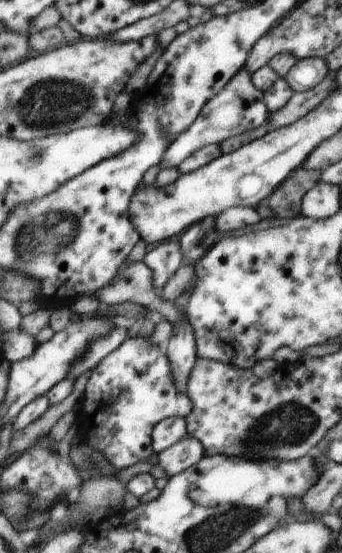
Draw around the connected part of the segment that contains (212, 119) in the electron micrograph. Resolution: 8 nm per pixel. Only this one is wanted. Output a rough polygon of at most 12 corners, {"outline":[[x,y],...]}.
{"outline":[[240,68],[165,150],[160,169],[263,125],[268,108]]}

